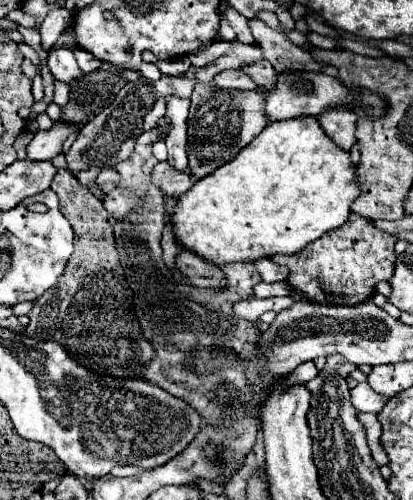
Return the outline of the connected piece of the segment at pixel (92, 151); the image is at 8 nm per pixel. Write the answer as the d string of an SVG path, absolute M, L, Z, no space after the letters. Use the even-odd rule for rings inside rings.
M241 45L237 51L217 57L215 61L211 61L205 67L191 67L187 73L183 75L163 75L157 81L147 81L147 79L139 79L135 83L127 83L117 95L115 99L99 113L95 115L91 121L87 121L77 139L73 141L71 149L65 153L67 159L67 169L71 173L79 173L79 171L87 171L91 167L113 167L125 159L129 159L129 155L133 153L133 147L137 143L137 137L155 127L159 123L159 119L165 115L165 97L167 95L177 95L183 99L189 99L193 93L193 87L197 83L209 83L213 79L213 75L217 75L223 69L239 69L241 63L249 63L249 61L257 61L261 59L263 53L259 47L253 45Z

